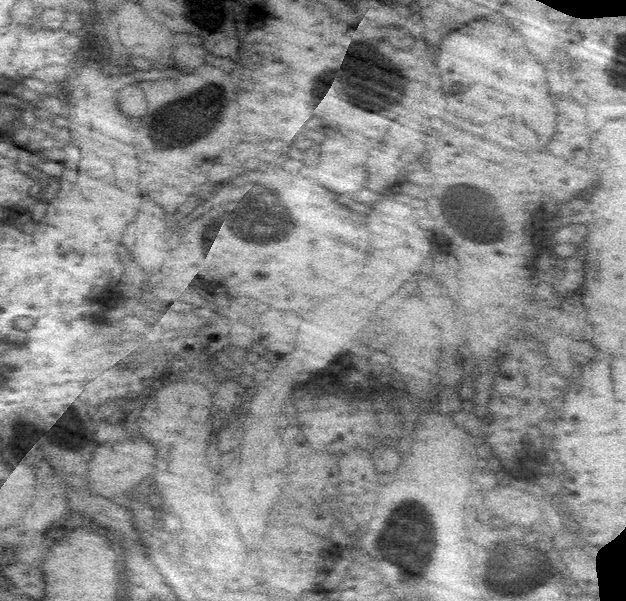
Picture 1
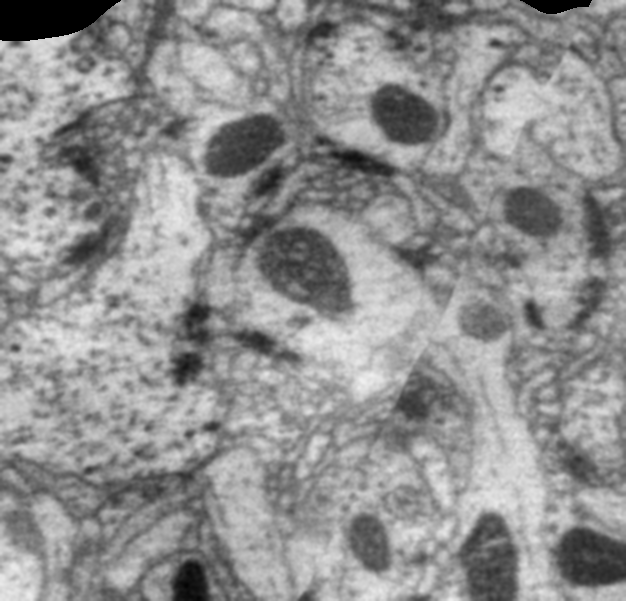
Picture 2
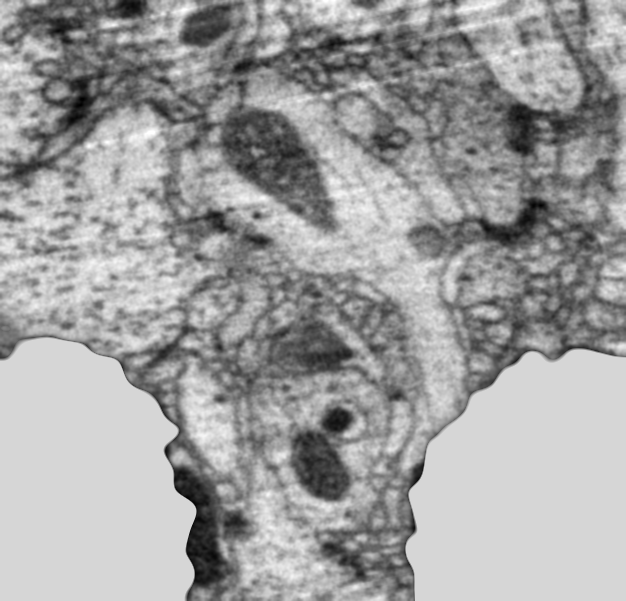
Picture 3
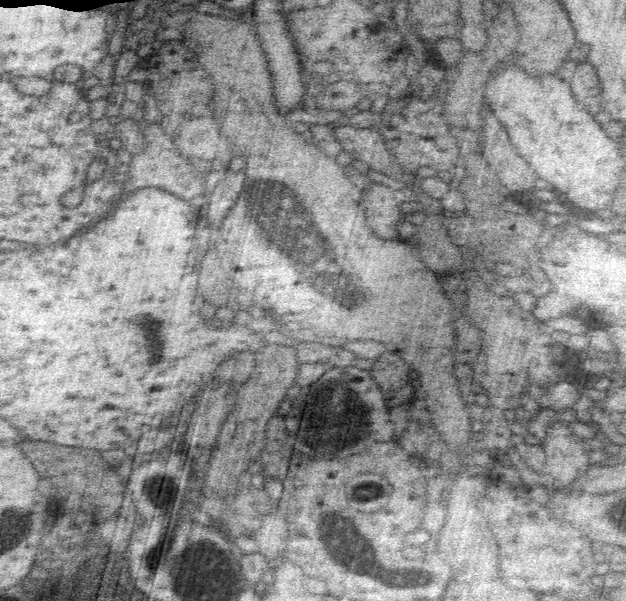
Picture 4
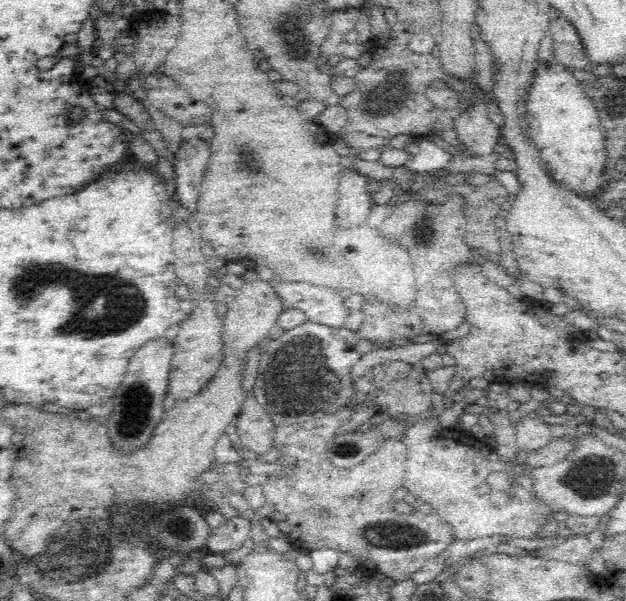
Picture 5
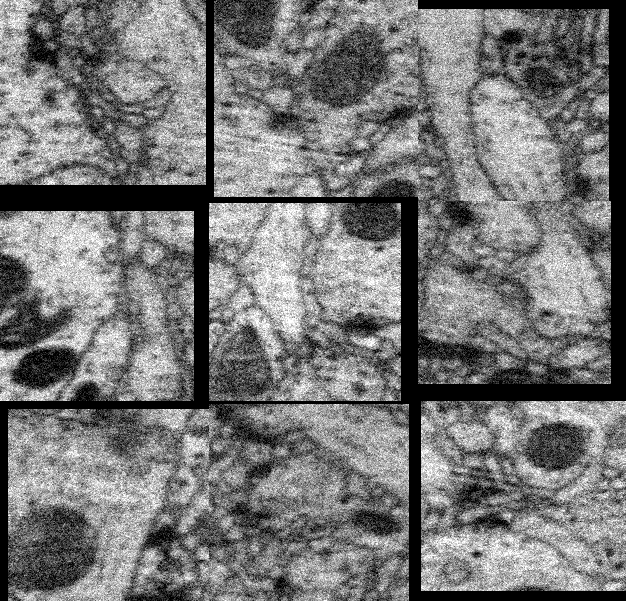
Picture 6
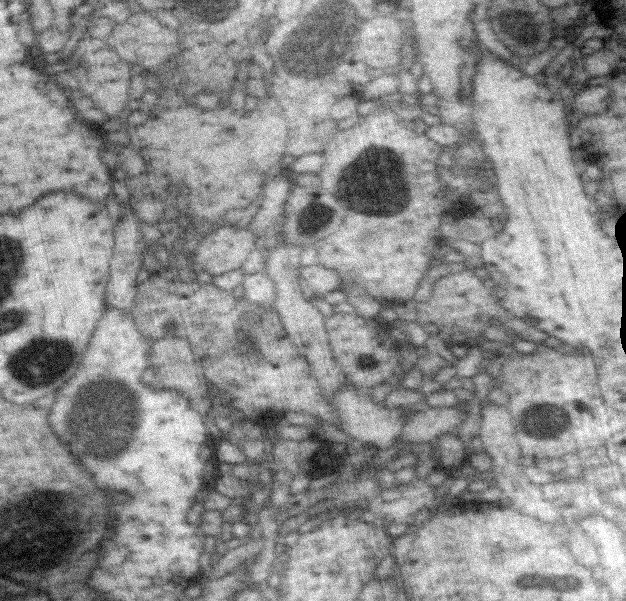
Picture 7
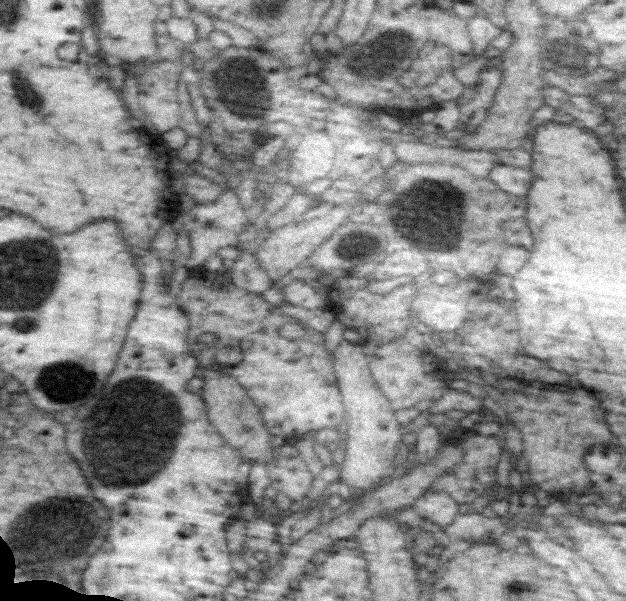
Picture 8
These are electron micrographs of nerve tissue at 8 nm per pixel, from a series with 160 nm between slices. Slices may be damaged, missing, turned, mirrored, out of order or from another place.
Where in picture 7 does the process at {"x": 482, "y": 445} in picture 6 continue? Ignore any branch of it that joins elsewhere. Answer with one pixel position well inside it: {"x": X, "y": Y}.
{"x": 425, "y": 426}

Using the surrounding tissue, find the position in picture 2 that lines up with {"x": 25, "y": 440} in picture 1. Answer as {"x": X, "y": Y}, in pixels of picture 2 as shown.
{"x": 109, "y": 476}

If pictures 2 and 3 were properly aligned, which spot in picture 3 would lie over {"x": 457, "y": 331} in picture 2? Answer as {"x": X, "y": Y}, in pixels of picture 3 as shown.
{"x": 407, "y": 254}

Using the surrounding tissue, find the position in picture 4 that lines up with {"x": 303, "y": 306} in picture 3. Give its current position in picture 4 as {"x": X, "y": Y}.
{"x": 327, "y": 382}

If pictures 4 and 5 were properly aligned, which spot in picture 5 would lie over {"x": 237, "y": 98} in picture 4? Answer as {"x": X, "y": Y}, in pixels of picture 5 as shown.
{"x": 216, "y": 59}

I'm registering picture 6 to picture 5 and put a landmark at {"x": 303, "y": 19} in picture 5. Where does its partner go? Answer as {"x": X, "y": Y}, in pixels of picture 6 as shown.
{"x": 267, "y": 7}

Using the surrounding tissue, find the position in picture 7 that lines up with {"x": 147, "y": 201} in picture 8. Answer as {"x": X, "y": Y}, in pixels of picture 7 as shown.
{"x": 96, "y": 188}

